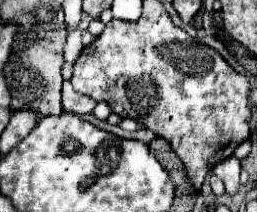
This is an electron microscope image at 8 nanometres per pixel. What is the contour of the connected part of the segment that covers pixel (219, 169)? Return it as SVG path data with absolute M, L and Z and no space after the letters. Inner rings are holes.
M234 155L230 159L216 163L212 171L224 181L228 193L236 193L236 189L240 187L240 161Z

